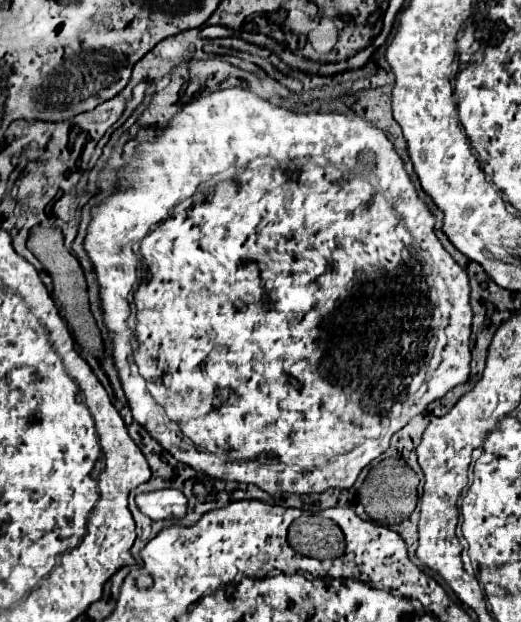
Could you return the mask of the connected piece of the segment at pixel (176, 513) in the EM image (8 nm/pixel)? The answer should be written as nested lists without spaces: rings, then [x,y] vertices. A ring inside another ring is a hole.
[[[160,489],[152,493],[136,495],[138,509],[150,519],[168,519],[186,515],[186,497],[178,489]]]

